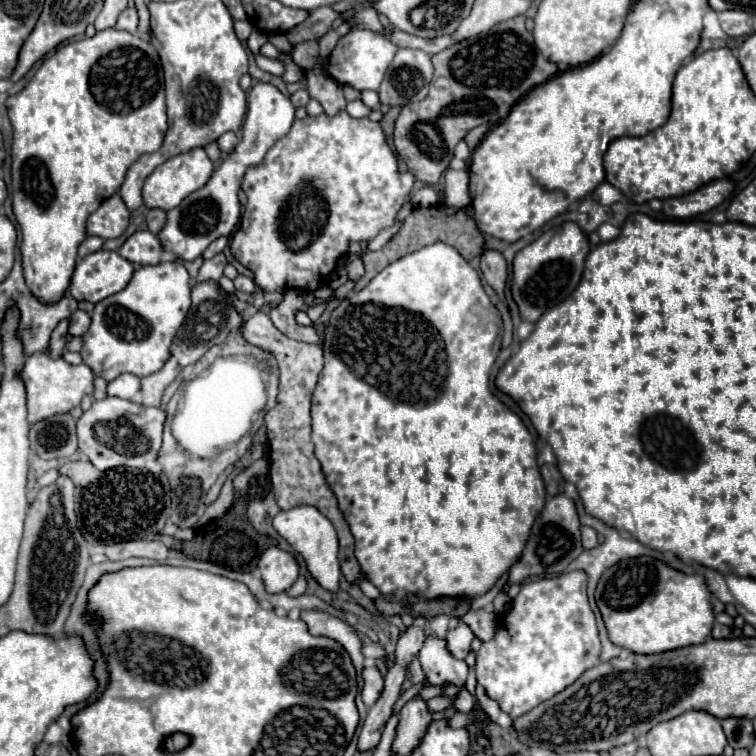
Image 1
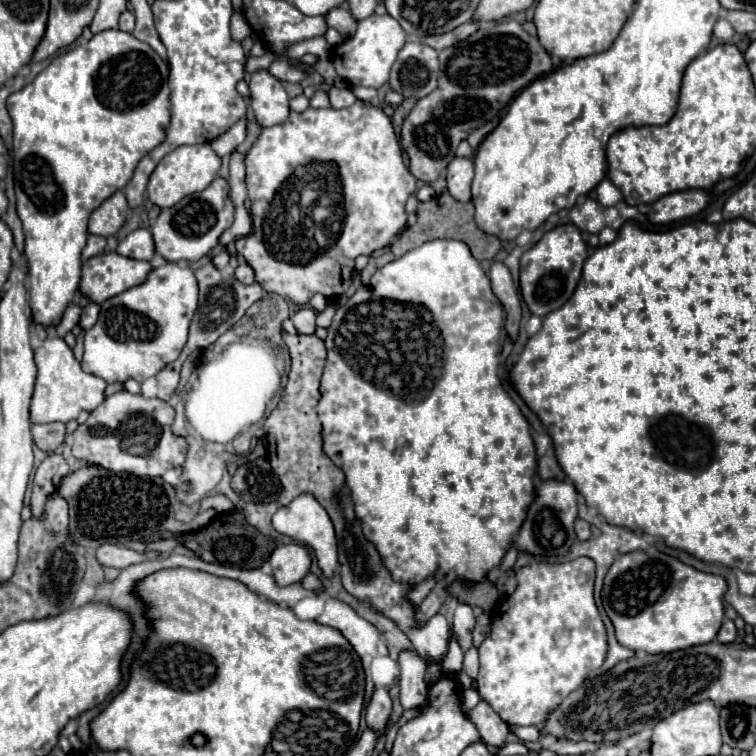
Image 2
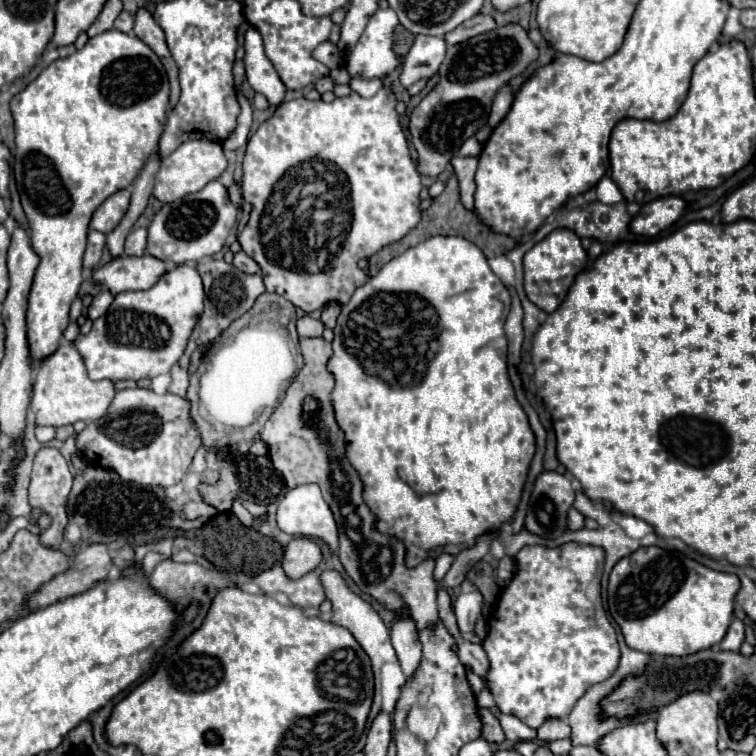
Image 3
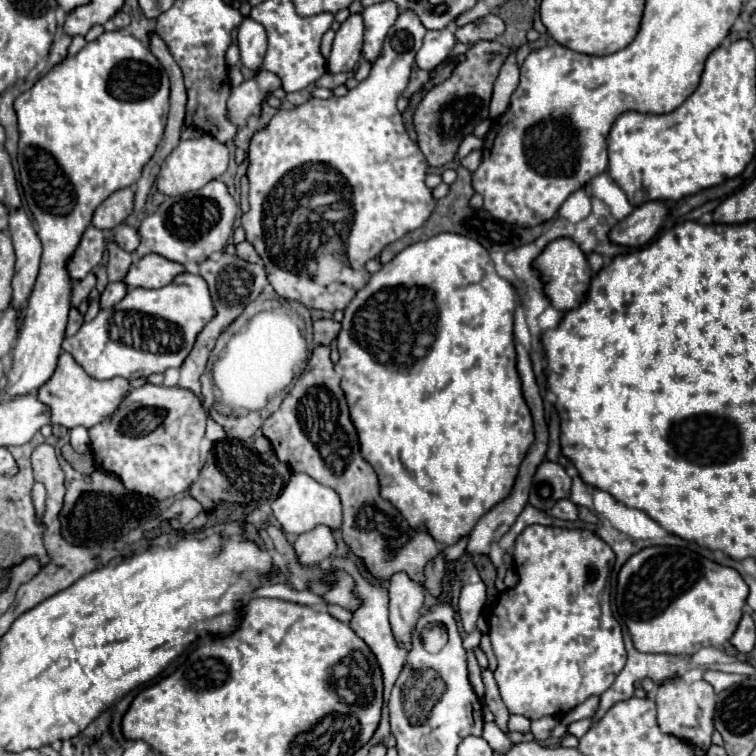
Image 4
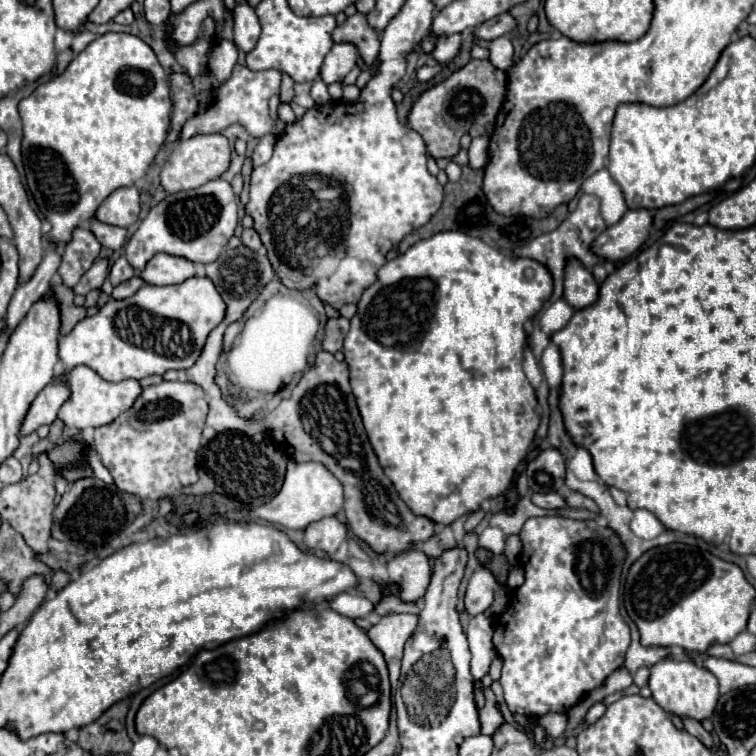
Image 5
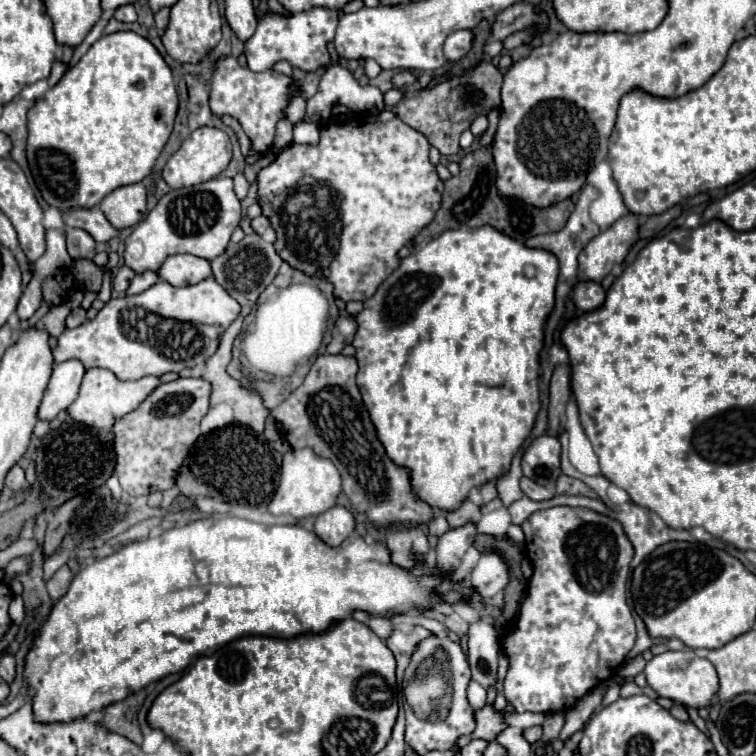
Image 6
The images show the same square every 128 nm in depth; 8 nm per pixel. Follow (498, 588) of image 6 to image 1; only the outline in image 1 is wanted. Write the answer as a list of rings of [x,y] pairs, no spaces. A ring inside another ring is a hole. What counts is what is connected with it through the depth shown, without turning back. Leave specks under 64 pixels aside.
[[[460,622],[460,626],[454,632],[448,632],[444,640],[448,640],[448,652],[452,652],[452,656],[456,656],[458,660],[464,660],[470,652],[472,638],[474,638],[472,630]]]

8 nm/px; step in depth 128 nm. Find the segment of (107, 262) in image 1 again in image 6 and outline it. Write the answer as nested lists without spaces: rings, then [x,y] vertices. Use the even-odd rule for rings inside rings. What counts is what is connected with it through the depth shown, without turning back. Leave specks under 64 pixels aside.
[[[192,254],[168,256],[168,260],[164,260],[164,264],[158,268],[160,280],[166,280],[172,286],[198,284],[210,272],[210,262],[204,258],[196,258]]]

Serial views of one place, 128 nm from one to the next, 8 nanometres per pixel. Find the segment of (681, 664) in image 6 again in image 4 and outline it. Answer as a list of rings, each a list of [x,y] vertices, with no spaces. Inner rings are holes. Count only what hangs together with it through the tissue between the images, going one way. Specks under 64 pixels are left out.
[[[670,680],[656,688],[656,706],[658,706],[658,726],[664,734],[676,736],[684,742],[692,742],[704,754],[712,744],[714,732],[714,708],[716,708],[716,694],[712,686],[704,680],[698,682],[684,682],[684,680]]]

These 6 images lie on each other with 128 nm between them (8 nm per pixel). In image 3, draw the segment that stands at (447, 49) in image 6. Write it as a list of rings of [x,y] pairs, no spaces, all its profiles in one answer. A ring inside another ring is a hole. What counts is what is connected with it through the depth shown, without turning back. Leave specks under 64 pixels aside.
[[[416,36],[412,48],[400,64],[400,84],[410,88],[418,80],[430,80],[436,76],[444,62],[446,42],[436,36]]]

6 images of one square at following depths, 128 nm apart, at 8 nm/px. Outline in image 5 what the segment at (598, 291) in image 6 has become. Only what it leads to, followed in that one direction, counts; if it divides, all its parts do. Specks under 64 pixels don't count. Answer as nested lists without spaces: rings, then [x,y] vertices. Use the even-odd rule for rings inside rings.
[[[572,258],[564,272],[564,300],[568,306],[580,310],[594,304],[598,298],[598,284],[590,270],[586,270],[580,260]]]

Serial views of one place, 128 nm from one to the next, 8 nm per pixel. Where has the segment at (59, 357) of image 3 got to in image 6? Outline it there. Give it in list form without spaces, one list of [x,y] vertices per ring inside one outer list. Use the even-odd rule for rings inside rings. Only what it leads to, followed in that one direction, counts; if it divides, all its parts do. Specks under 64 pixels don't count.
[[[90,368],[84,374],[78,398],[68,406],[68,416],[80,424],[88,424],[92,428],[110,430],[116,420],[126,416],[128,412],[136,410],[138,404],[158,386],[156,376],[144,376],[140,380],[118,380],[110,370],[104,368]]]

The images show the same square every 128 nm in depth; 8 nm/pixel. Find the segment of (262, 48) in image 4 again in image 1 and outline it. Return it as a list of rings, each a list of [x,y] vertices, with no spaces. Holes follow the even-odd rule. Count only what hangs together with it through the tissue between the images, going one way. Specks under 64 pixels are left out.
[[[254,84],[248,92],[248,112],[242,126],[242,140],[236,144],[236,148],[222,160],[222,164],[214,170],[210,180],[196,192],[192,192],[188,198],[182,200],[180,206],[172,208],[168,212],[166,226],[160,230],[158,240],[164,250],[172,252],[174,256],[182,260],[194,260],[202,256],[202,252],[220,236],[230,236],[238,222],[240,222],[240,184],[248,168],[262,164],[266,152],[272,148],[272,144],[288,134],[294,118],[294,106],[288,96],[284,96],[278,88],[272,84]]]

